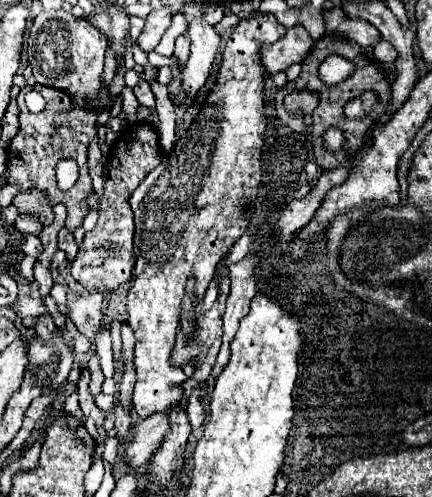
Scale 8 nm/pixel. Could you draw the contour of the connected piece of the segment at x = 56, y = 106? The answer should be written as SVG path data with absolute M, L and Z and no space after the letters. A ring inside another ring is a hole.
M35 84L33 90L43 94L43 98L47 100L47 106L39 114L33 114L27 110L27 106L23 102L23 98L29 90L31 90L31 86L25 86L25 88L21 88L21 92L17 96L19 110L21 110L19 112L21 126L19 126L19 132L15 134L15 138L11 140L11 144L7 146L7 168L3 172L3 178L7 180L7 184L19 186L21 192L39 190L49 200L49 206L65 204L67 206L65 228L73 234L83 224L83 218L89 212L87 200L93 196L93 186L91 186L91 178L87 172L87 148L93 142L93 138L97 136L97 126L95 126L97 118L91 112L91 108L77 106L67 92L61 92L57 88L49 88L43 84ZM63 158L71 158L79 164L79 180L75 182L75 186L71 190L59 190L59 186L57 186L55 166Z

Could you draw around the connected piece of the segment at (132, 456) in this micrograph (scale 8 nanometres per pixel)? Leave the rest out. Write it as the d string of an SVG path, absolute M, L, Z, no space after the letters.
M153 412L145 420L137 420L133 424L133 432L127 438L129 446L125 450L125 462L135 470L145 468L153 458L153 452L161 448L163 438L171 430L169 412Z

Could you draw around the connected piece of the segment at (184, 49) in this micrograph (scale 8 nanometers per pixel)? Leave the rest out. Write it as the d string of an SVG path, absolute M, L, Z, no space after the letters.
M179 36L179 38L177 38L177 42L175 42L175 54L173 54L173 56L179 60L177 68L179 68L179 70L185 68L187 58L189 58L189 38L187 38L187 36Z

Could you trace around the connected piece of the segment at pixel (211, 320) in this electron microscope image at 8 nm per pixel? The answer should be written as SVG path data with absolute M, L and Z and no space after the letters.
M223 268L223 282L221 282L221 286L219 286L217 302L215 302L213 308L207 310L205 314L195 316L197 326L203 328L203 330L201 330L201 336L197 336L197 340L193 340L195 344L189 344L189 340L183 338L183 332L181 332L181 330L177 332L177 340L175 340L173 354L171 354L171 356L173 356L173 358L171 358L173 366L183 366L185 362L195 360L195 372L193 372L193 376L191 376L189 380L185 380L185 384L181 384L181 388L183 388L183 398L181 398L181 404L179 404L179 406L181 406L183 410L187 410L189 396L193 394L193 390L195 390L199 384L203 384L203 382L209 378L209 372L211 372L211 368L213 368L213 364L215 364L215 358L217 358L217 352L219 352L219 346L221 346L221 336L223 336L223 322L221 322L221 316L223 316L223 312L225 312L225 300L227 300L227 296L229 296L229 278L227 278L227 268Z

